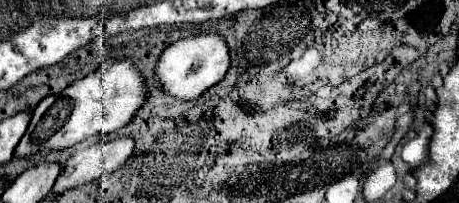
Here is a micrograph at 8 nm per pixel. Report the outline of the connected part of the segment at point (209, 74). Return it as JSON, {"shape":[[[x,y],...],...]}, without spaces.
{"shape":[[[197,35],[179,39],[173,45],[169,45],[155,65],[155,77],[159,79],[159,89],[175,99],[181,101],[193,101],[203,91],[219,83],[227,69],[229,69],[229,49],[227,43],[221,39],[221,35]]]}

